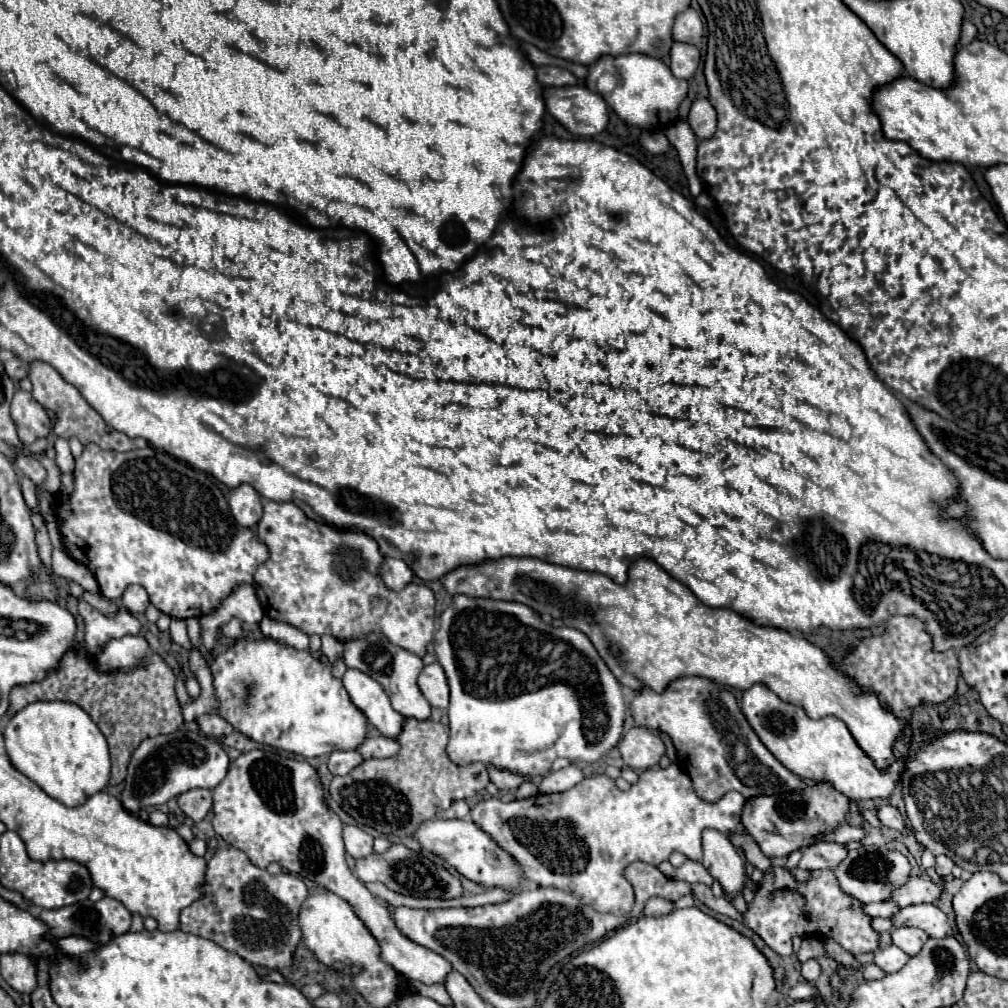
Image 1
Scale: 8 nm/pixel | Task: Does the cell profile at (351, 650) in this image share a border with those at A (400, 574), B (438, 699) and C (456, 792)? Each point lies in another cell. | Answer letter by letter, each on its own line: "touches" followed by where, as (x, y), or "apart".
A: apart
B: touches (421, 691)
C: touches (418, 719)

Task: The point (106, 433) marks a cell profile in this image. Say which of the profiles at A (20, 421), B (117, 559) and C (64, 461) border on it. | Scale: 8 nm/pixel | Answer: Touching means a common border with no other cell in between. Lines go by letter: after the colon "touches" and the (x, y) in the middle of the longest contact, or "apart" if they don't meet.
A: touches (39, 403)
B: touches (114, 450)
C: touches (61, 437)

